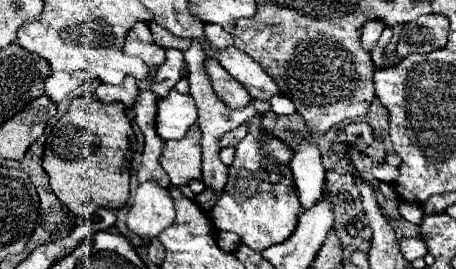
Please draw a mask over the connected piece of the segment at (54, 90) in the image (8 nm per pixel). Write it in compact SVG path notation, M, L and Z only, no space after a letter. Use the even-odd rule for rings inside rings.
M51 72L51 76L45 82L45 94L53 102L61 102L71 94L75 88L79 88L89 76L85 72Z

